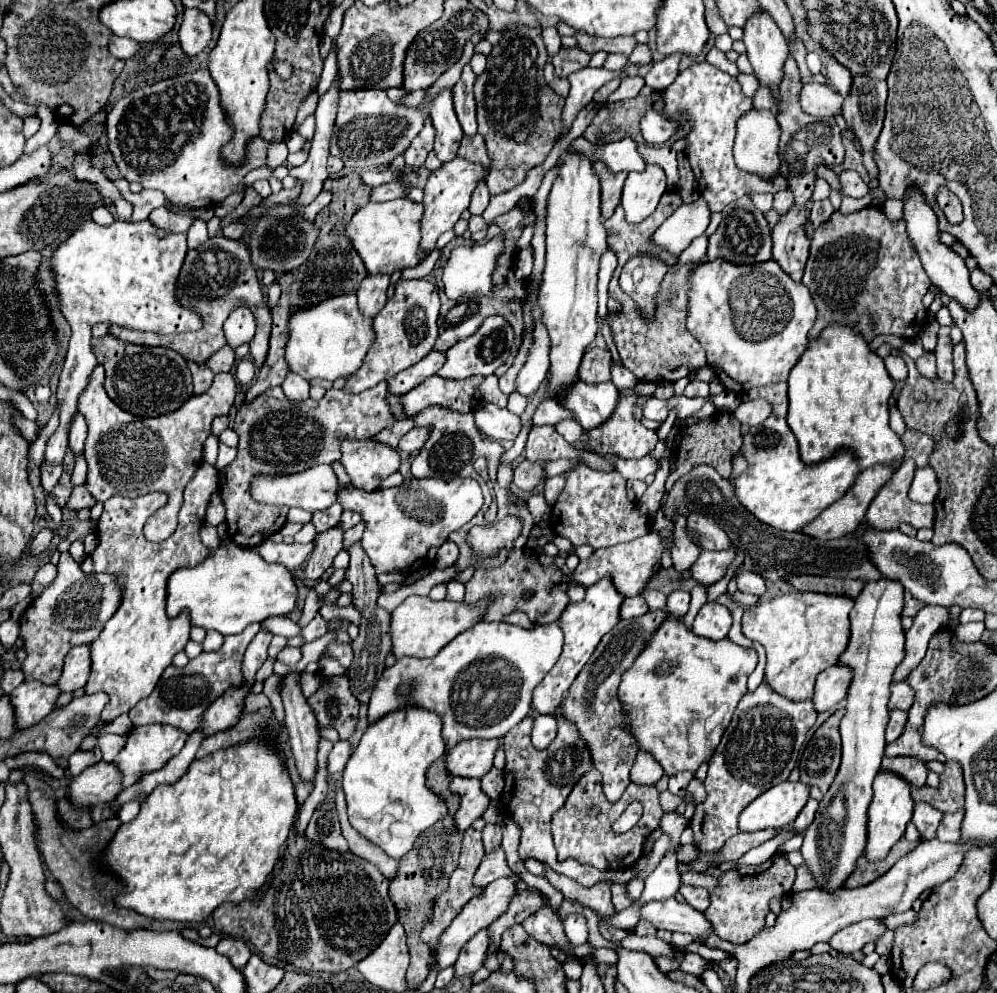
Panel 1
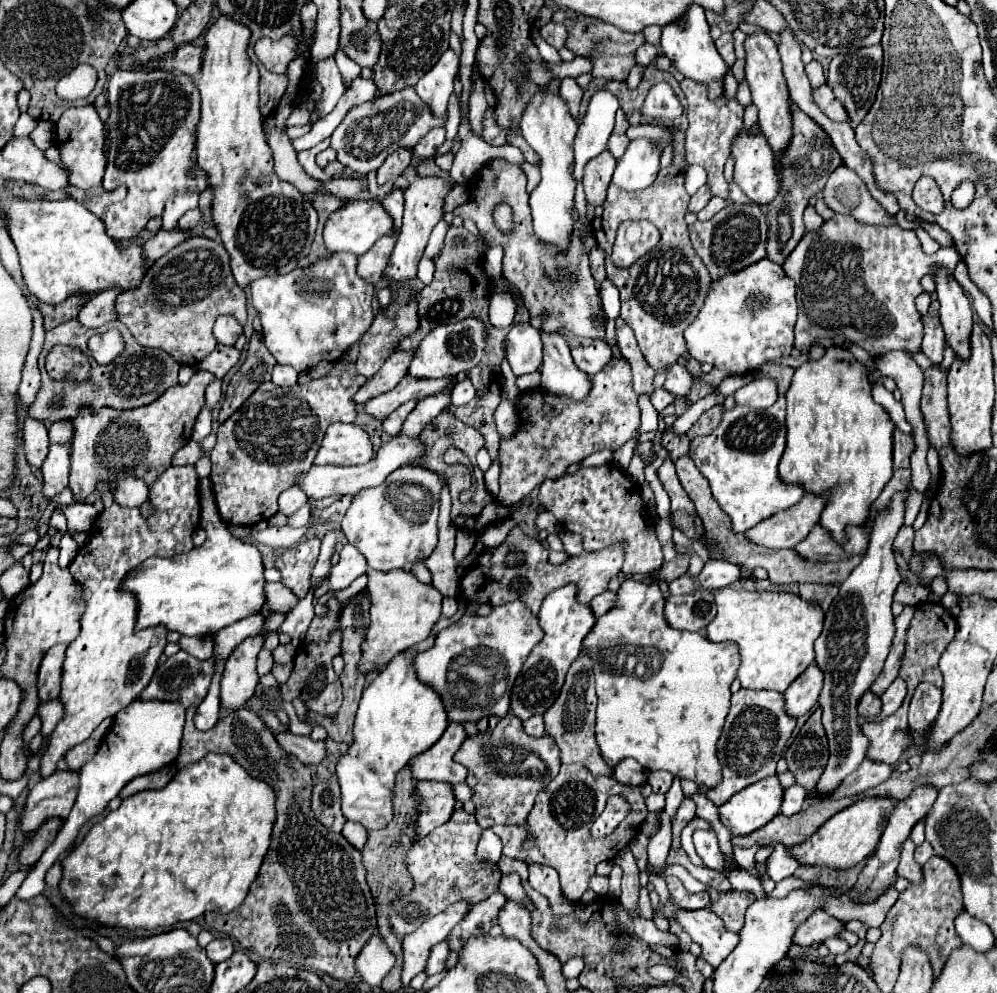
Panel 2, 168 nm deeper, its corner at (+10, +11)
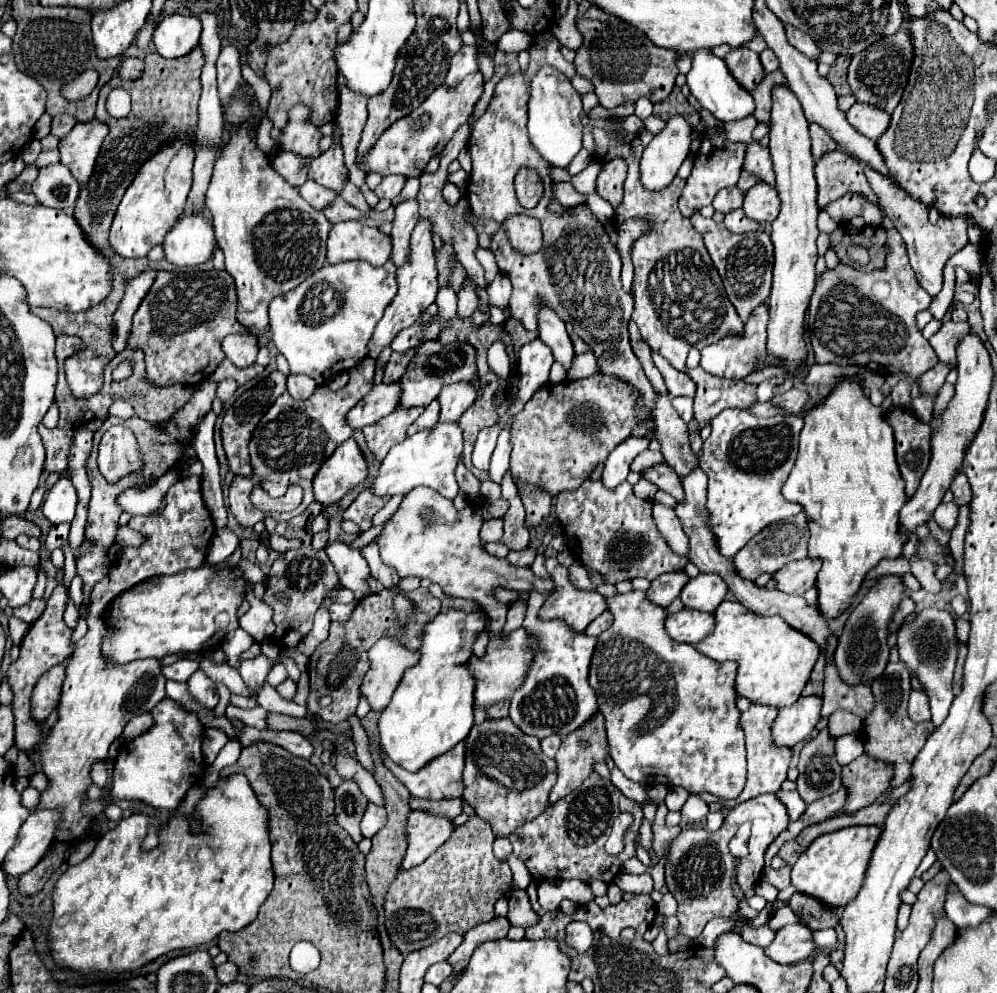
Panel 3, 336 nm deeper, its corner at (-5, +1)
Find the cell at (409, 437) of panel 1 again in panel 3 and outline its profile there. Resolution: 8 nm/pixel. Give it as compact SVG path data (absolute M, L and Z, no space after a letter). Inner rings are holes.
M465 382L449 384L439 394L439 404L441 404L439 422L457 422L473 402L475 402L473 384Z

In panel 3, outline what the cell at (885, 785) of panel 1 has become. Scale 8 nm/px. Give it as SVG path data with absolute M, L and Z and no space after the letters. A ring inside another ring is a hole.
M851 826L819 836L815 844L811 844L795 862L791 884L799 892L819 898L829 908L847 906L847 902L851 902L863 886L863 876L867 872L867 864L871 862L871 848L875 848L879 832L879 826Z

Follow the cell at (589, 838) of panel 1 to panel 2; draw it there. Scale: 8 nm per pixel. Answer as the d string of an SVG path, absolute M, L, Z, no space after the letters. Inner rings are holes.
M562 764L560 774L536 796L536 804L522 826L495 826L492 830L502 840L503 855L527 864L546 864L554 868L560 874L564 896L572 902L578 902L588 888L588 880L594 874L596 866L602 860L614 858L624 848L624 844L628 844L632 836L638 834L640 822L646 818L646 814L648 812L644 806L644 798L640 794L640 786L624 786L610 776L594 778L580 764ZM612 794L624 796L630 802L632 810L610 836L602 840L592 840L590 826L604 810L606 798ZM526 838L534 840L532 848L524 848Z

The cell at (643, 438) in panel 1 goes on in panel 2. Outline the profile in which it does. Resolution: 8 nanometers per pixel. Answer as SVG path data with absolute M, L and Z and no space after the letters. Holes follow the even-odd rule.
M612 358L608 362L608 366L604 366L598 374L590 376L590 382L592 382L592 388L590 388L588 396L580 402L574 402L566 396L550 394L540 386L520 392L520 400L516 406L520 426L512 434L512 438L500 438L500 448L498 448L498 460L500 460L500 494L498 494L498 500L502 504L520 502L524 496L528 496L544 480L564 476L566 468L570 464L578 464L586 456L590 456L598 450L604 450L604 448L618 450L632 436L636 436L636 430L640 424L640 408L638 408L638 396L632 390L630 364L624 358Z

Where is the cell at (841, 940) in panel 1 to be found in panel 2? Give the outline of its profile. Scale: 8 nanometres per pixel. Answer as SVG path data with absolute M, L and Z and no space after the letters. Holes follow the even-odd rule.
M818 910L814 912L808 920L804 920L794 936L792 936L792 944L796 946L812 946L812 944L822 944L826 938L836 936L840 930L844 928L842 922L838 922L836 918L828 916L826 912Z

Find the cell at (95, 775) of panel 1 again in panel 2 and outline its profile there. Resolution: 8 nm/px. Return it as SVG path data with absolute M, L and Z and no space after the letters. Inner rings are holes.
M56 770L52 776L36 782L18 816L20 830L30 836L48 818L66 818L74 806L78 790L78 772Z

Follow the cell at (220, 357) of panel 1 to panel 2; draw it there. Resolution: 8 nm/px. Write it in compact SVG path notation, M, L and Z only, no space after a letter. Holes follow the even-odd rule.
M218 344L216 350L212 354L208 354L198 364L198 368L214 374L216 378L224 378L224 374L238 362L238 358L240 358L240 352L234 346L220 346Z

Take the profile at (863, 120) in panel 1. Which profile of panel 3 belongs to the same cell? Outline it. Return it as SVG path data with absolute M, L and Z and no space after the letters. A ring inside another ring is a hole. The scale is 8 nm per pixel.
M899 30L893 36L885 36L871 48L863 50L859 56L853 56L847 70L847 82L851 86L855 100L863 104L871 104L875 108L883 108L887 114L891 114L899 104L903 88L907 84L911 60L913 60L913 48L907 32L903 30Z

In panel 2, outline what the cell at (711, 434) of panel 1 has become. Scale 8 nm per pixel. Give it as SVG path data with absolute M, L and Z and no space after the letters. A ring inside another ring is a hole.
M714 406L708 412L704 412L700 416L700 420L694 424L694 428L688 430L688 438L692 440L692 436L696 436L696 434L710 434L720 424L720 414L722 412L724 412L722 406Z

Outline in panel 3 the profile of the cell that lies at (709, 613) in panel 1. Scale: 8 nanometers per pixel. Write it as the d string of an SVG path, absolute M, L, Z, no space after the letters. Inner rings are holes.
M683 608L667 616L665 628L673 640L697 644L699 640L703 640L703 636L711 634L711 628L715 628L715 612L699 612L693 608Z

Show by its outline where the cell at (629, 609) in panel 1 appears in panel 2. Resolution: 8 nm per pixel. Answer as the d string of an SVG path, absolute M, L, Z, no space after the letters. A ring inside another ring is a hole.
M606 590L604 594L600 594L600 596L596 596L588 606L590 606L590 610L592 610L592 614L598 618L598 616L602 616L602 614L606 614L612 606L616 604L616 592L610 592L610 590Z

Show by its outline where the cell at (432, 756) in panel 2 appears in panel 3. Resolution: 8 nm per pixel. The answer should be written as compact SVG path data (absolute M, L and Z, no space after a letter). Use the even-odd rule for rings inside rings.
M459 742L451 752L445 752L419 772L407 772L385 756L387 768L407 784L411 796L425 800L445 800L463 796L463 764L465 764L465 742Z

